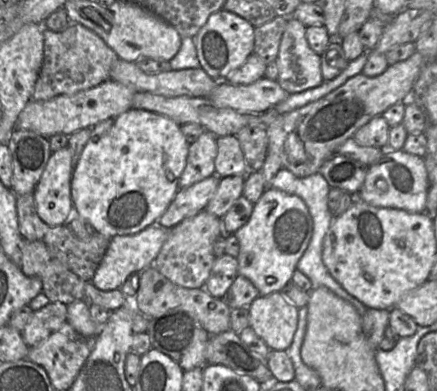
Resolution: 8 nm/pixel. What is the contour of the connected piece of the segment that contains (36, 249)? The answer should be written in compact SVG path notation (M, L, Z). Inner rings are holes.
M22 240L21 270L42 281L42 293L50 302L69 305L85 296L86 282L53 258L41 241Z

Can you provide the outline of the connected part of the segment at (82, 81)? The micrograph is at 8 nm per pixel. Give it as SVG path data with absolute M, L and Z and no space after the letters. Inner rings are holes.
M70 23L62 32L44 29L43 62L32 93L32 100L45 101L59 95L71 95L110 79L110 69L118 59L115 52L95 32L80 23Z

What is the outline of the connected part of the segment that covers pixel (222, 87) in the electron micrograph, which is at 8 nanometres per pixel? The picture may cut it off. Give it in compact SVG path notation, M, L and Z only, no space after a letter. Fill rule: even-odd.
M265 76L247 85L220 82L208 96L218 107L232 108L243 114L263 113L284 101L290 94Z

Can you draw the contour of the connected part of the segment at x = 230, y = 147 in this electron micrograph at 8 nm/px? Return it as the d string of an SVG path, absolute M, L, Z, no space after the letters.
M235 135L220 136L216 138L216 143L216 175L219 178L236 175L246 176L249 169L237 137Z

